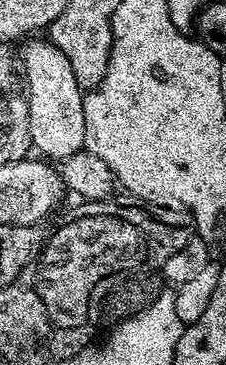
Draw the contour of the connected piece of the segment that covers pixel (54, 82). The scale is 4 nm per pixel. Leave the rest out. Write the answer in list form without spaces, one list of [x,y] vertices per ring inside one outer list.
[[[30,38],[22,46],[20,68],[23,73],[26,71],[26,105],[33,151],[54,162],[64,161],[69,156],[83,151],[86,143],[82,105],[84,90],[76,82],[72,62],[68,62],[68,58],[64,58],[64,54],[60,54],[60,50],[56,50],[56,46],[51,44],[49,39]]]

